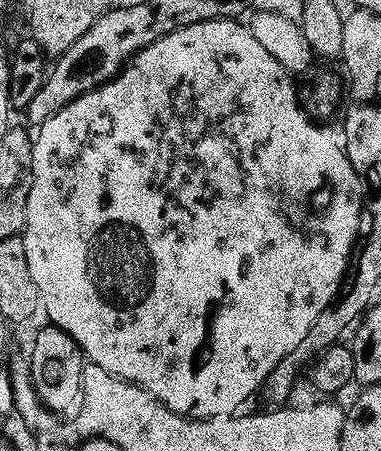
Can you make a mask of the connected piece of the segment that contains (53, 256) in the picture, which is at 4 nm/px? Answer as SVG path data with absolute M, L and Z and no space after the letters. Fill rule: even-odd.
M238 20L229 21L206 21L197 23L193 27L185 27L173 31L165 39L153 43L145 51L141 51L135 56L134 62L127 66L119 76L111 80L107 85L102 85L97 91L86 93L83 97L78 97L73 103L69 103L53 119L49 119L45 124L38 126L33 140L33 187L29 191L29 215L21 234L25 243L25 256L29 259L29 271L33 274L33 283L37 283L39 292L39 303L42 312L47 312L47 317L54 328L60 329L62 333L75 340L84 358L90 364L101 367L111 377L118 381L128 381L130 385L135 385L156 401L164 405L166 409L175 409L175 385L195 385L195 413L194 420L197 421L217 421L220 419L230 419L240 412L239 409L255 392L262 390L267 381L273 375L273 371L279 366L290 353L297 351L301 343L305 343L309 331L313 331L313 323L321 319L321 311L325 311L335 302L338 292L343 287L343 281L347 278L347 271L351 267L351 259L357 249L357 242L361 237L361 230L365 225L365 186L362 179L357 175L353 163L347 158L346 148L341 144L341 137L331 129L318 129L313 122L307 118L305 110L299 106L299 93L295 90L296 78L288 73L261 43L257 43L254 32L247 29ZM315 213L323 213L319 225L323 231L317 233L307 233L306 229L314 227Z

